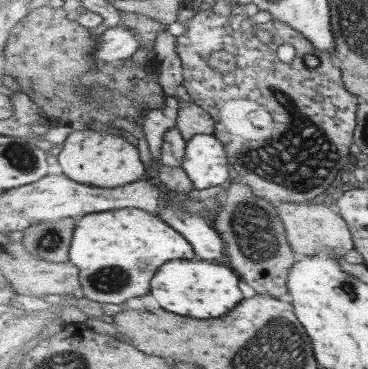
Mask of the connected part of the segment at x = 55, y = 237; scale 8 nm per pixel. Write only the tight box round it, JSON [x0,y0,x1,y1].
[19,217,78,262]

